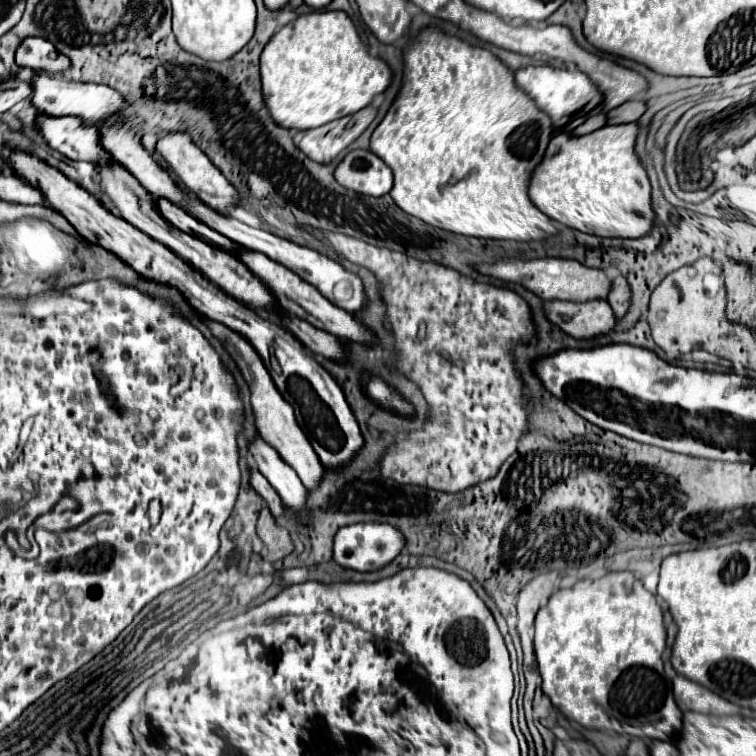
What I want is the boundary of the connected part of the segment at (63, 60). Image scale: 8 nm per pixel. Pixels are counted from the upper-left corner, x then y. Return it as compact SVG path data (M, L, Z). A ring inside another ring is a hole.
M28 37L16 51L16 63L34 71L64 73L70 67L70 59L56 51L56 47L42 37Z

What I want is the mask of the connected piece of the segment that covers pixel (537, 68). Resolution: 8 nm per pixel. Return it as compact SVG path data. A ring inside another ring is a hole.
M530 65L530 67L516 71L514 75L516 75L516 83L536 101L536 105L544 113L552 117L554 127L566 125L568 117L574 115L576 111L584 109L584 113L588 113L602 103L602 95L598 87L588 79L588 75L584 75L578 69L568 71L568 69L554 69L550 65Z

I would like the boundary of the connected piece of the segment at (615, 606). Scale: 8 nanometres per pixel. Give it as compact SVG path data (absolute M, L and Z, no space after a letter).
M620 571L620 573L608 573L600 579L580 579L568 589L556 591L550 601L538 611L536 615L536 635L534 635L534 649L536 649L536 661L538 661L538 671L542 675L542 691L550 697L552 705L568 719L578 721L580 725L588 729L612 729L622 735L632 735L632 737L642 737L642 739L658 739L658 741L668 741L668 743L678 743L680 733L682 733L682 711L678 709L674 695L672 695L672 685L664 675L664 665L662 665L662 653L666 647L666 629L662 621L662 611L650 591L644 589L644 585L630 573L630 571Z

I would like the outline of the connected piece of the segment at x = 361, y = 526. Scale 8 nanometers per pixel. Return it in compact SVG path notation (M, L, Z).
M356 523L348 527L340 527L334 539L332 555L336 563L354 571L376 571L382 565L390 563L404 547L402 533L388 523Z

